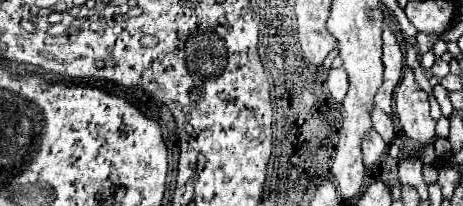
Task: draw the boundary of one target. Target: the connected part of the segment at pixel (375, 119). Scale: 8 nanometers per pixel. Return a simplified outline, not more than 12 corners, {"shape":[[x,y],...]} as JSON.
{"shape":[[373,106],[371,122],[385,144],[395,136],[393,122]]}

